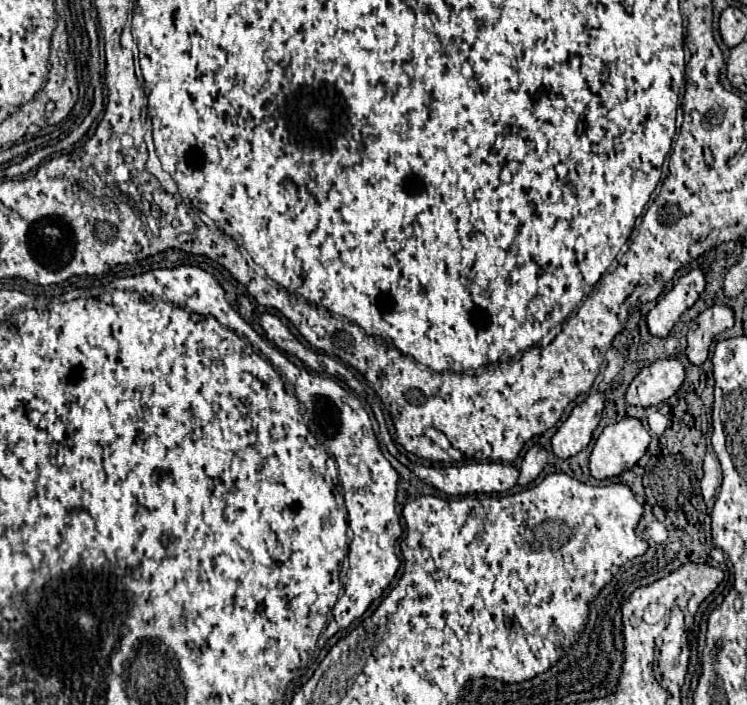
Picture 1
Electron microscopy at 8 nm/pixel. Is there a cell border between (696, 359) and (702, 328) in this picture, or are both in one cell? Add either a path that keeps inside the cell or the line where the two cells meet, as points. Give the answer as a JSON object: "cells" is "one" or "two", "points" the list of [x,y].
{"cells":"one","points":[[697,344]]}

